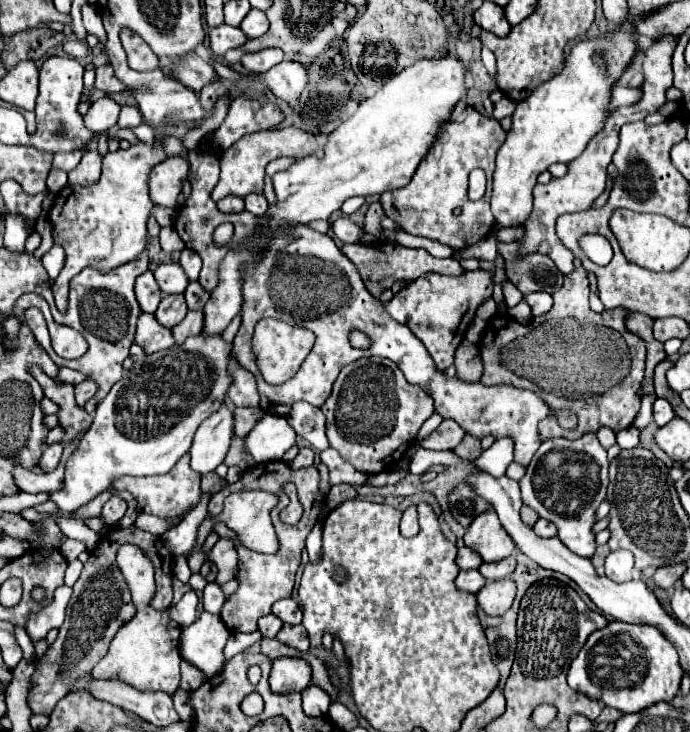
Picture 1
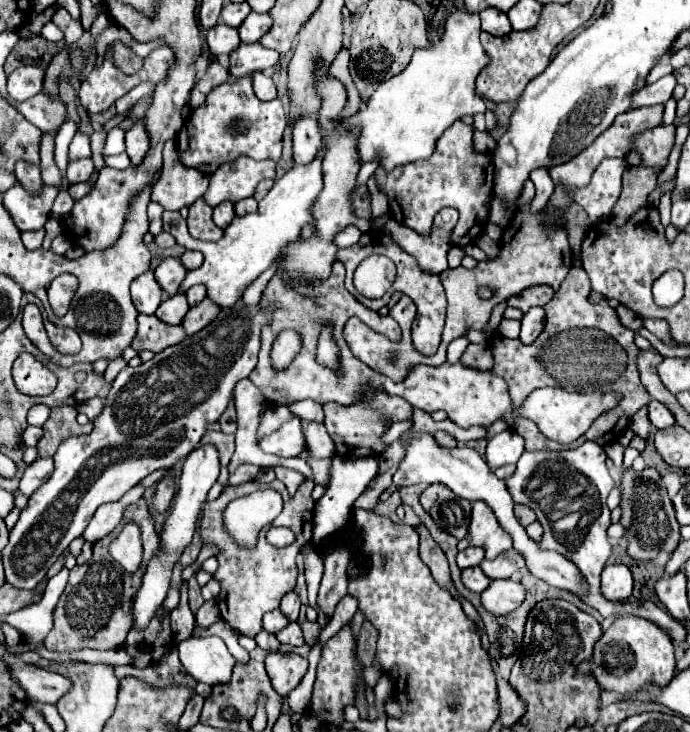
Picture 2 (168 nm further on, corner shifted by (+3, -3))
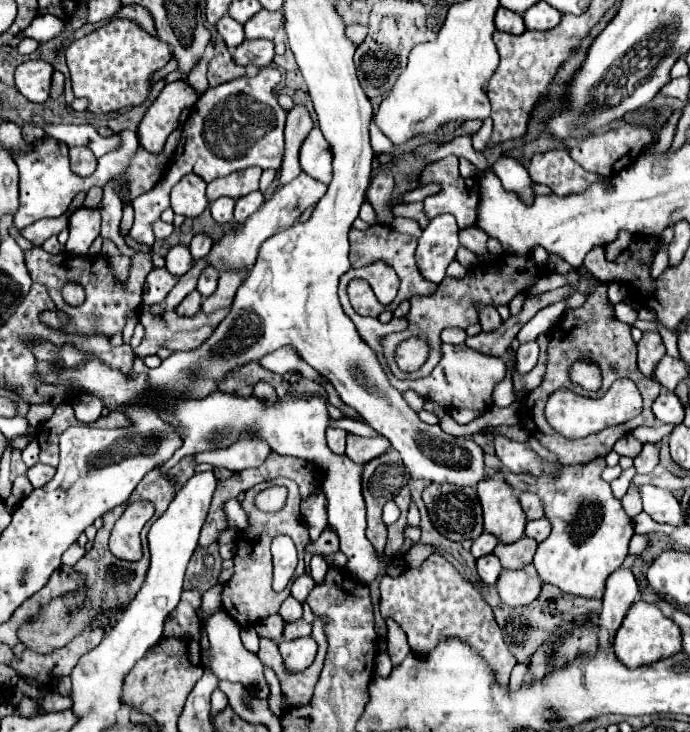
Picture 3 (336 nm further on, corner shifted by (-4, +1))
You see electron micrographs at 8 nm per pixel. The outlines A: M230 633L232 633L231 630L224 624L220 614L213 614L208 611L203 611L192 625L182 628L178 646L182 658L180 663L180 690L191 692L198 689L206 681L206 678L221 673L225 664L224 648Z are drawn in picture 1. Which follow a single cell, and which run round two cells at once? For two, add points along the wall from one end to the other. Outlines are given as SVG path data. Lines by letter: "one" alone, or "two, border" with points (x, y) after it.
A: two, border (182, 659), (184, 658), (194, 664), (206, 677)

